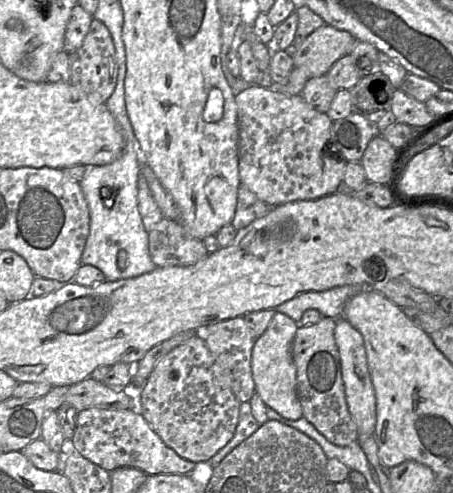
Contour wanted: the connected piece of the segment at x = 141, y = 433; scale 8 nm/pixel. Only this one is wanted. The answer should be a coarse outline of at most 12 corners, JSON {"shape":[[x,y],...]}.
{"shape":[[138,410],[76,413],[73,451],[109,473],[188,475]]}

